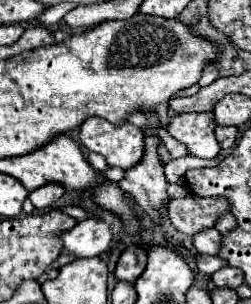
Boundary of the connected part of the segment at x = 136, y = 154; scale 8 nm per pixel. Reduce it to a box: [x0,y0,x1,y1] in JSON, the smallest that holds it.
[79,118,145,170]

